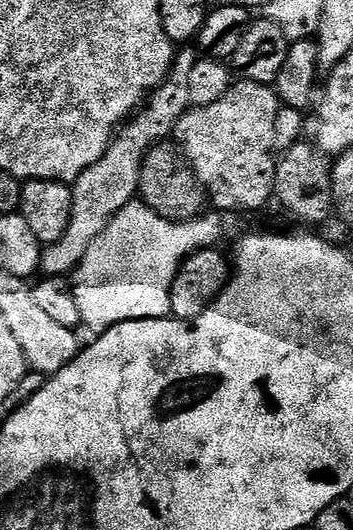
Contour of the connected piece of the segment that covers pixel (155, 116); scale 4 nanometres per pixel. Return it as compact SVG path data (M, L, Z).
M184 47L175 54L172 71L166 80L152 92L146 104L120 126L108 146L106 155L88 167L72 186L72 215L66 235L57 245L49 245L40 254L39 272L44 277L62 277L75 274L86 251L106 231L106 227L128 205L137 200L140 192L140 176L149 153L175 134L178 123L189 111L190 71L194 71L198 53L195 48Z

